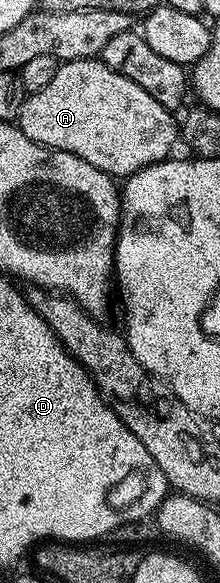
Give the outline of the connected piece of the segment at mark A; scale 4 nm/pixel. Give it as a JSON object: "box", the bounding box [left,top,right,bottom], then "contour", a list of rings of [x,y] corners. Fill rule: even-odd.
{"box":[18,58,178,178],"contour":[[[93,58],[63,61],[58,74],[54,74],[52,81],[43,90],[25,95],[18,126],[26,138],[42,146],[74,154],[90,162],[90,166],[98,166],[98,170],[113,178],[127,178],[173,155],[172,147],[176,140],[178,144],[178,124],[172,121],[172,116],[173,113],[154,102],[154,98],[150,98],[150,94],[138,86],[138,82],[122,78],[122,74],[110,70],[103,60]]]}

